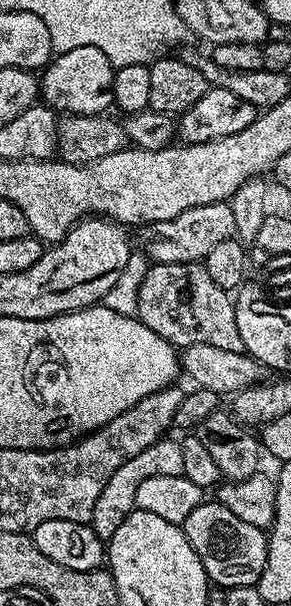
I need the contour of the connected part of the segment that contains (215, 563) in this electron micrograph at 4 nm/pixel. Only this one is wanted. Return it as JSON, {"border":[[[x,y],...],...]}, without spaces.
{"border":[[[203,500],[183,524],[191,548],[199,556],[210,583],[217,588],[256,586],[267,564],[269,539],[266,531],[239,520],[223,504],[216,500]]]}

